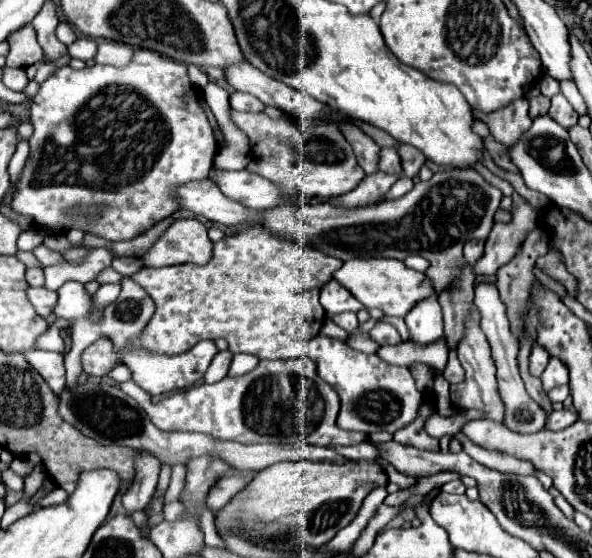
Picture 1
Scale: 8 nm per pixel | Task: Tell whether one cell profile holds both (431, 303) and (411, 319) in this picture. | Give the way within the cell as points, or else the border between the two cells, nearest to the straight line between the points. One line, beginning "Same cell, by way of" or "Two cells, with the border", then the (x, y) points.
Same cell, by way of (423, 314)

